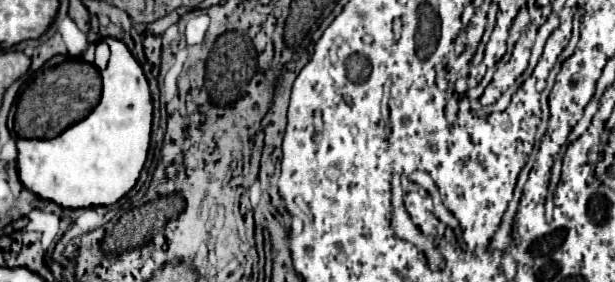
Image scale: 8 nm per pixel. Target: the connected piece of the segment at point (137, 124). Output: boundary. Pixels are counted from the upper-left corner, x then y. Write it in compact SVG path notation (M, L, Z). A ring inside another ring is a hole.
M105 38L105 42L111 48L111 58L107 62L107 68L101 70L103 92L99 104L91 110L91 114L79 120L77 124L69 126L65 132L61 132L55 138L47 138L47 140L17 138L17 150L19 150L17 174L21 184L27 186L27 190L31 190L33 194L57 202L63 208L89 208L89 206L115 204L121 196L125 196L135 186L139 172L147 160L151 112L153 112L147 78L139 62L133 58L133 54L127 50L127 46L121 40Z

